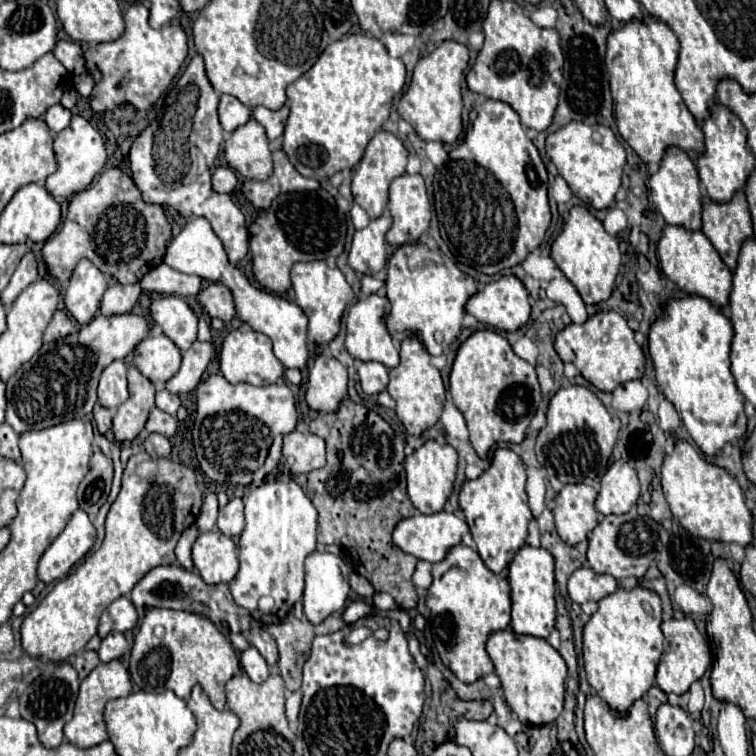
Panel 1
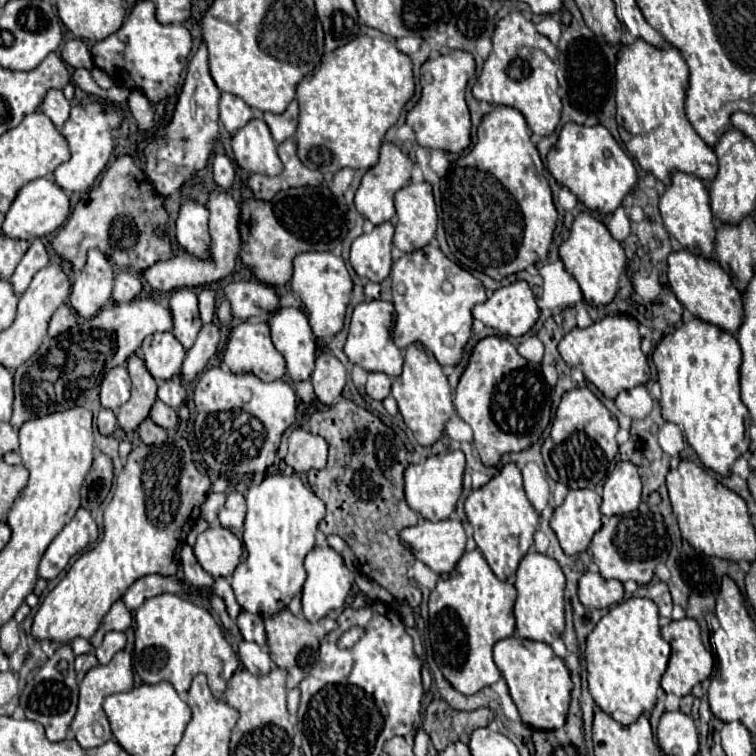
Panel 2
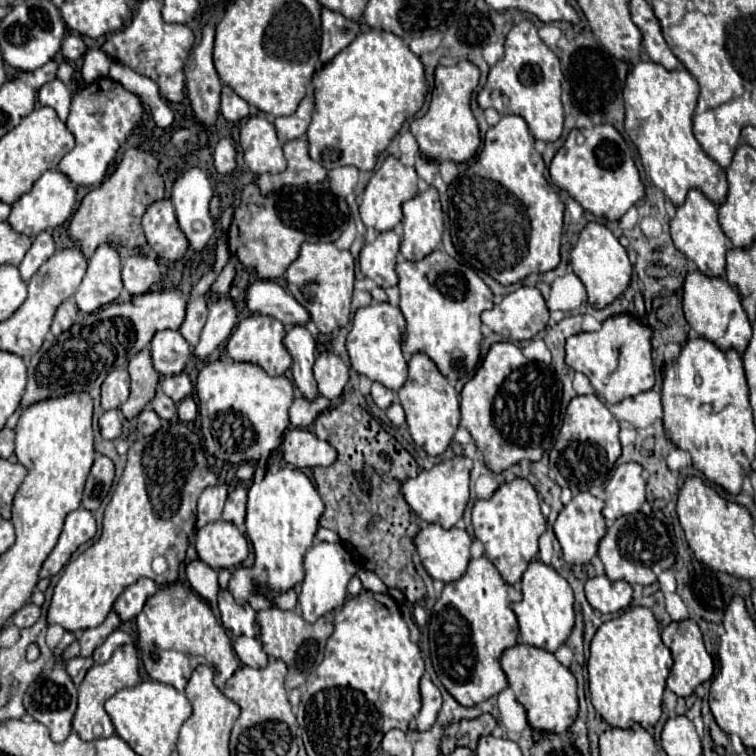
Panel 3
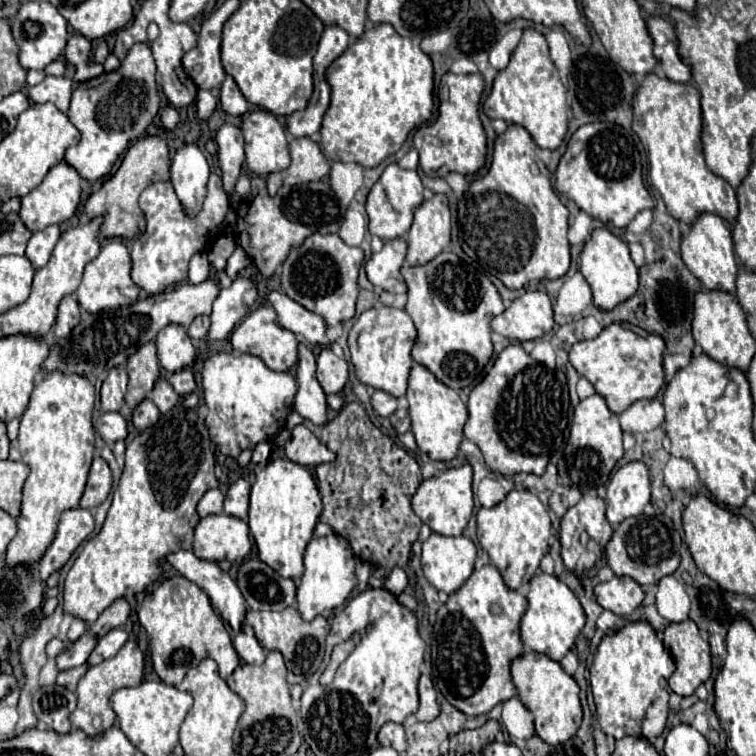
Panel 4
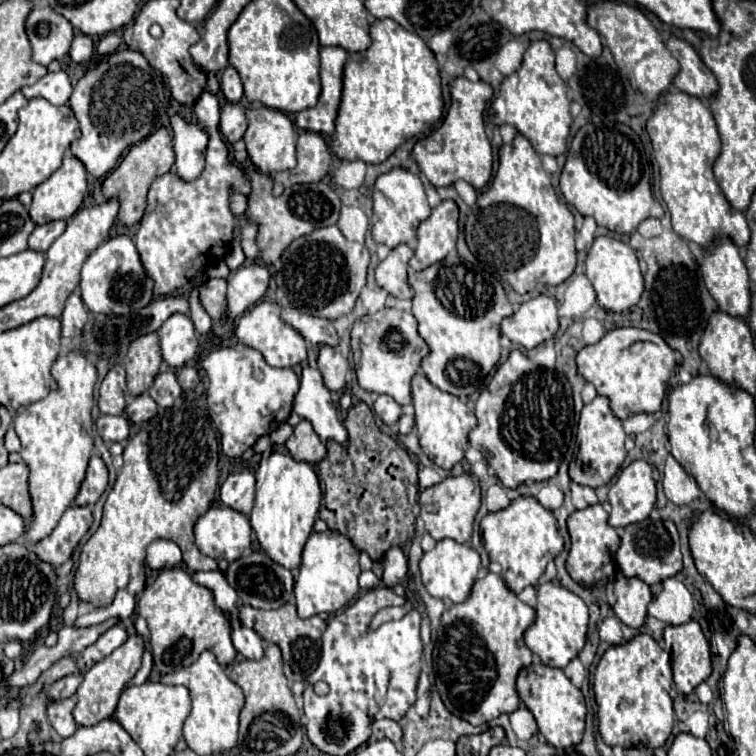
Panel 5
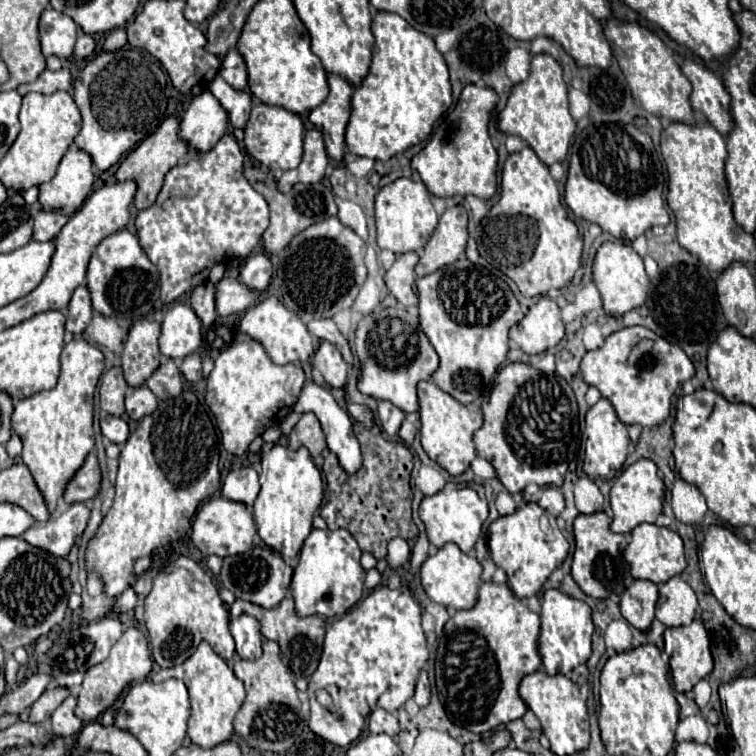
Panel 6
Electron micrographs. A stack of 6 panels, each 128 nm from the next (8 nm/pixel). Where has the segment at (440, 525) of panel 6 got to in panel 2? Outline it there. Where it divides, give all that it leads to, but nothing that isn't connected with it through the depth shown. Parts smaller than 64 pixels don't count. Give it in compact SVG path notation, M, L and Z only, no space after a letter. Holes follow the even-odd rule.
M460 450L434 454L420 464L410 464L404 472L404 482L406 482L404 492L408 506L432 522L448 518L454 512L458 496L462 492L462 474L464 474L464 454Z

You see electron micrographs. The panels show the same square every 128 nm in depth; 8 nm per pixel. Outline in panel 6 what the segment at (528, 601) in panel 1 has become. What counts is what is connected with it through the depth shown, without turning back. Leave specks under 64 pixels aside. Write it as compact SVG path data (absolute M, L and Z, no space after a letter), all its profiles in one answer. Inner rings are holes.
M556 588L544 590L542 610L540 610L540 638L538 638L538 654L546 672L552 674L568 674L578 664L586 664L592 654L592 616L590 606L582 600L576 600Z

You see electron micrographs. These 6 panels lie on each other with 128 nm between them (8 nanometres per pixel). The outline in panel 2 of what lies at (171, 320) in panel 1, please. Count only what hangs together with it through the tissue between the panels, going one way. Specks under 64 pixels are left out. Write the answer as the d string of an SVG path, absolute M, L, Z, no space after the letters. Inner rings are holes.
M176 290L168 300L168 310L172 312L172 334L178 338L178 342L188 350L192 348L202 322L198 314L198 298L194 290Z

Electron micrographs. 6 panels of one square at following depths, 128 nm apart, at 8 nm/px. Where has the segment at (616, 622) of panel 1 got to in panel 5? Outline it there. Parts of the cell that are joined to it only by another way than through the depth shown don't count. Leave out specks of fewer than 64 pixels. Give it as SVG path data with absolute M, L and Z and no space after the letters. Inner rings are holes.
M636 634L628 642L610 646L594 672L594 696L598 704L598 730L608 746L640 746L646 750L654 750L662 746L668 736L672 734L674 726L674 710L672 710L672 698L668 690L672 688L672 664L670 654L660 648L660 644L650 634Z

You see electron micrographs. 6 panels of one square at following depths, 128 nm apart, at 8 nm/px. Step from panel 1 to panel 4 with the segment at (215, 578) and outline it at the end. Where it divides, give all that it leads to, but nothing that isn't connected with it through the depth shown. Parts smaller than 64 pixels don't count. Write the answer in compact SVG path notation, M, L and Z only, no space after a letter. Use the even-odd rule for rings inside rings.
M212 514L198 522L194 532L194 554L204 560L244 560L250 554L248 524L234 516Z

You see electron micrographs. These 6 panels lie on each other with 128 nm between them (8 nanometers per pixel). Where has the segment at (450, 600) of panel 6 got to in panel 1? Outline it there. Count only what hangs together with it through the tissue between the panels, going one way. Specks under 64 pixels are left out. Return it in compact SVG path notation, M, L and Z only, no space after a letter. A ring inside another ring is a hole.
M436 512L436 514L414 514L410 518L400 520L400 524L396 524L394 528L394 544L398 548L402 548L404 552L416 556L418 560L426 560L426 562L440 562L448 548L460 544L462 534L468 532L468 524L458 518L452 512Z

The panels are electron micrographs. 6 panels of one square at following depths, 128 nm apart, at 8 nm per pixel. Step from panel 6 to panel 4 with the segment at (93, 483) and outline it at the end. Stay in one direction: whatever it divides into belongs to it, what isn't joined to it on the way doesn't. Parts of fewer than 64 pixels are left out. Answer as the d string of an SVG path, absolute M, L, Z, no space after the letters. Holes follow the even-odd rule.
M96 456L94 462L92 462L92 468L90 468L90 474L88 474L88 484L86 484L86 490L82 494L80 506L82 508L100 506L108 498L110 490L112 490L110 466L108 466L108 462L104 458Z

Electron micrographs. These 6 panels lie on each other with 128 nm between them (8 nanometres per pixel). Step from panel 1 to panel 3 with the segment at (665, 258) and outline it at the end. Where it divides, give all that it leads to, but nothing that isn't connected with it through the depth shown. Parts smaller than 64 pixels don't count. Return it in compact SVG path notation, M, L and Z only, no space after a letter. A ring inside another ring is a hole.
M696 268L688 270L684 284L682 284L682 308L684 308L684 316L686 316L688 324L696 330L698 336L712 340L722 350L736 348L738 352L744 352L744 348L752 336L752 328L750 328L750 320L742 308L740 296L726 282L726 278L722 278L722 276L710 278L710 276L704 276Z

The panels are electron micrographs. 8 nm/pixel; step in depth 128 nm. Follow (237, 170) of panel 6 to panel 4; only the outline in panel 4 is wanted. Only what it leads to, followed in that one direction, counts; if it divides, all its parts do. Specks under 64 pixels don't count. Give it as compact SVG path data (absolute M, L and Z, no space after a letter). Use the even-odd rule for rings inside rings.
M200 90L200 92L198 92L198 98L196 98L196 106L198 106L198 116L200 116L202 120L208 120L210 114L214 112L214 108L216 108L216 98L214 98L214 94L208 92L208 90ZM212 174L208 180L208 196L204 200L202 212L194 220L184 216L170 182L148 186L140 196L140 208L146 216L146 230L136 238L130 250L132 282L146 294L158 294L170 284L188 278L188 262L192 254L210 246L210 238L218 232L224 214L230 210L230 198L222 188L222 178Z

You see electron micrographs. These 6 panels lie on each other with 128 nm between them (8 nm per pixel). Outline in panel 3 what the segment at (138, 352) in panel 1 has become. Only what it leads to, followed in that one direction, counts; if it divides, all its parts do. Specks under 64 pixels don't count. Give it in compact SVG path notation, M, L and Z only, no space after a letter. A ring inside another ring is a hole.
M162 330L152 338L150 354L152 366L156 368L158 374L174 376L184 370L186 360L190 358L190 346L180 332Z

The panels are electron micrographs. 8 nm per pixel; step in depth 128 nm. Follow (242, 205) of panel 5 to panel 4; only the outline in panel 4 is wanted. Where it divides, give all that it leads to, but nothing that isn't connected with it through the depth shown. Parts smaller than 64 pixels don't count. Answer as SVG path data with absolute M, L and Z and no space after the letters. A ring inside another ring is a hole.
M224 124L216 134L218 144L218 166L222 170L222 180L226 188L232 188L240 176L244 162L244 138L240 128ZM238 246L236 252L228 258L226 274L228 274L230 278L236 278L236 276L238 276L238 270L242 270L246 264L248 264L248 256L246 256L246 252L242 250L242 247Z

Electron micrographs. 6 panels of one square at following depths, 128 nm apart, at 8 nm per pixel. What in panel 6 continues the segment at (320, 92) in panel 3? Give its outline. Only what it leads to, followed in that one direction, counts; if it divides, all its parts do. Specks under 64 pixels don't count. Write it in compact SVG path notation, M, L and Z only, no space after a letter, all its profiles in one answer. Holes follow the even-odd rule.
M378 12L372 20L374 42L374 58L370 66L370 74L354 88L352 92L352 112L346 126L346 150L356 156L366 156L372 160L388 160L398 152L404 152L410 146L420 144L432 133L434 122L448 110L452 104L452 88L448 94L448 66L442 54L436 50L434 40L426 34L414 30L404 18L390 12Z

